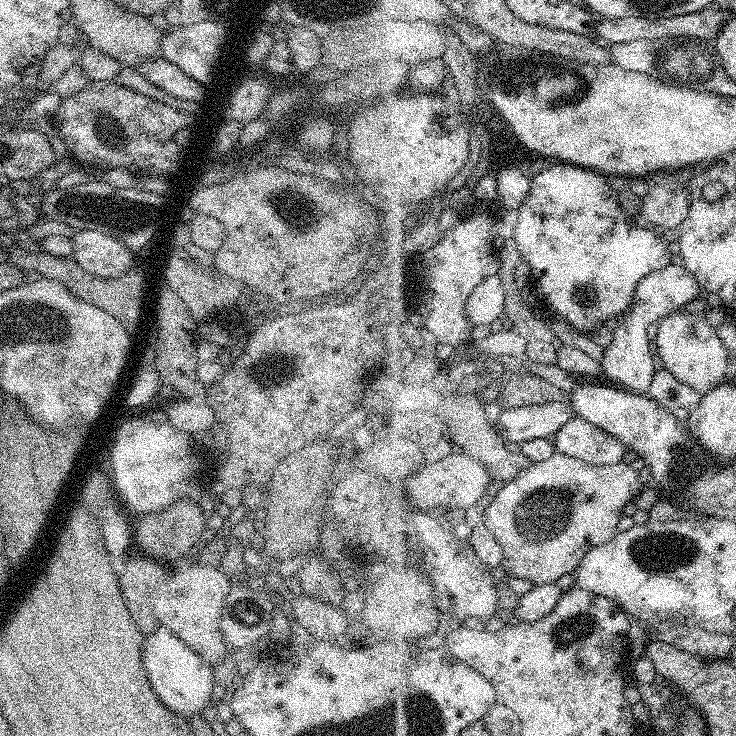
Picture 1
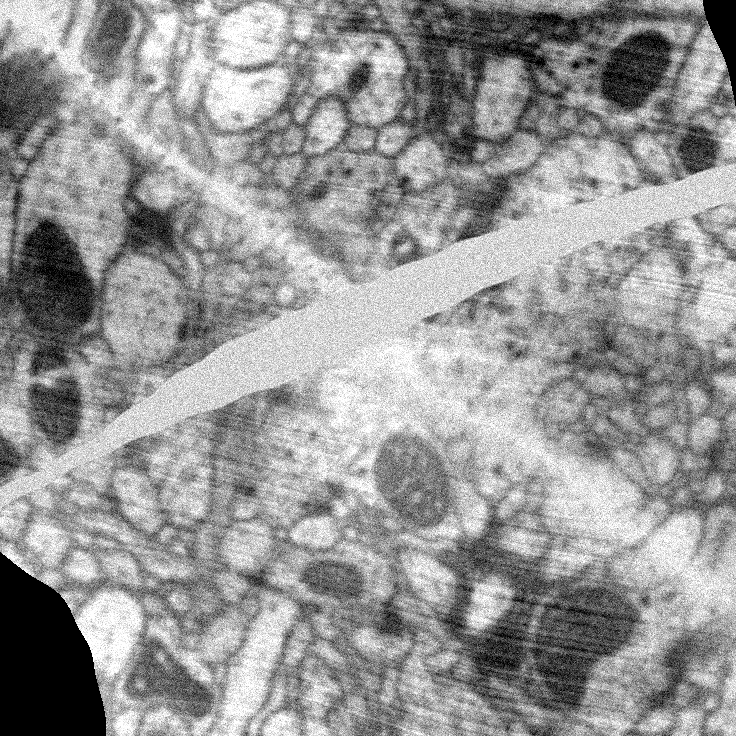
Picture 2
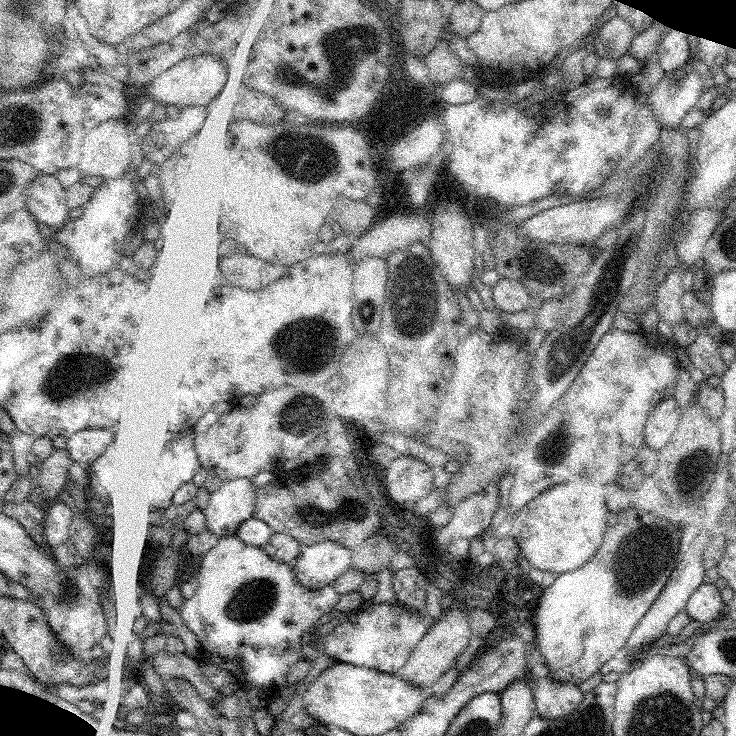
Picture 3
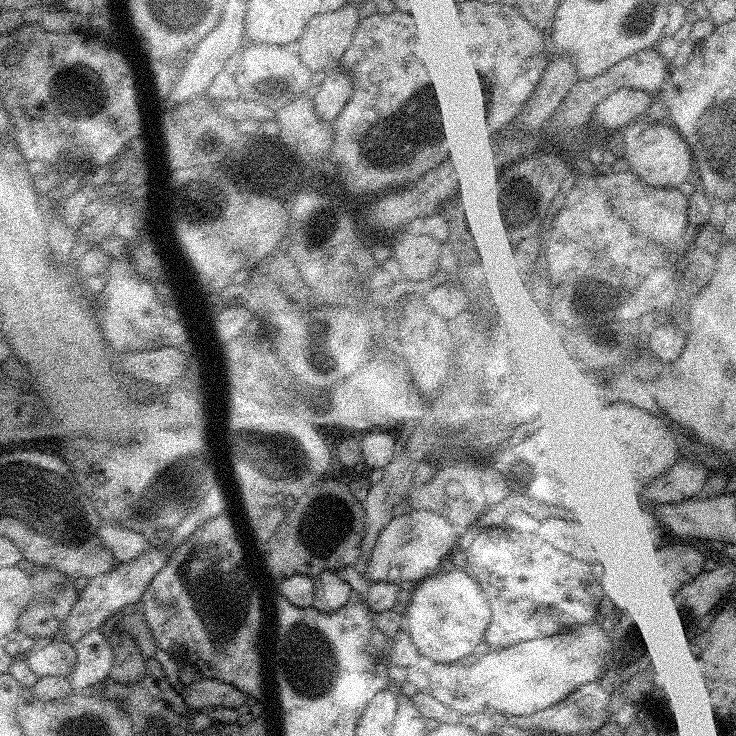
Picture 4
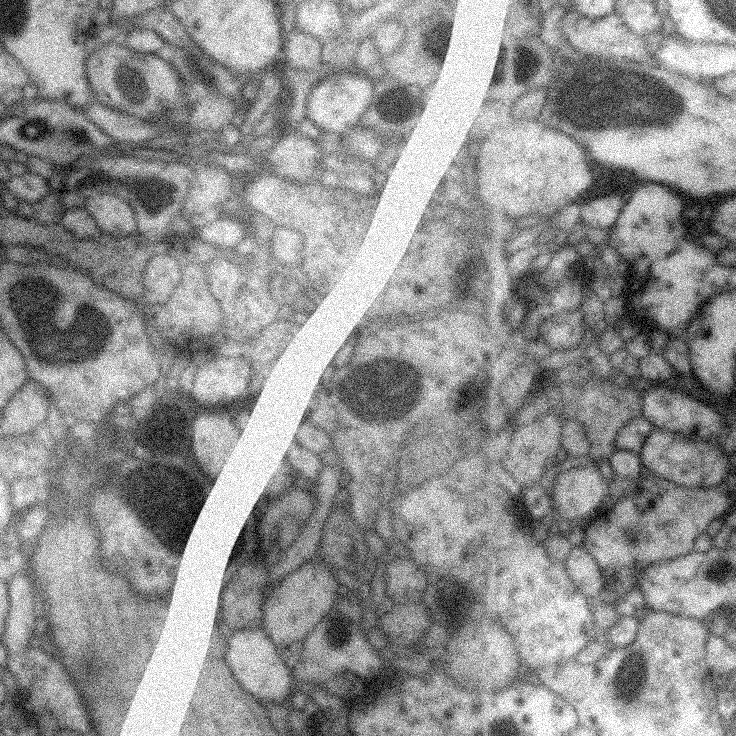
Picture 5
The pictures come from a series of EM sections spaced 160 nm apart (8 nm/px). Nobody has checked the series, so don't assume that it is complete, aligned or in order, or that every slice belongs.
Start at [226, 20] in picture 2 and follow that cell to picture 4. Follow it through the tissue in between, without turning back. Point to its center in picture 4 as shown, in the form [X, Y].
[518, 681]

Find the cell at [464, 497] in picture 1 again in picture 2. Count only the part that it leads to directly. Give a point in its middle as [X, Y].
[421, 162]

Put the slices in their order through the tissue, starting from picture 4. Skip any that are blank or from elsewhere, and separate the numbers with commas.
4, 3, 2, 5, 1

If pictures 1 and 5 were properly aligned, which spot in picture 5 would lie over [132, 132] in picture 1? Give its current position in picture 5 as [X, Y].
[159, 105]

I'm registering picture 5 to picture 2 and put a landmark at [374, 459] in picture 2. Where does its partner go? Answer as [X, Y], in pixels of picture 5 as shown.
[403, 355]

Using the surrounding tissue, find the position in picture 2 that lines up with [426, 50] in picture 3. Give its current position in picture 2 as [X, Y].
[511, 712]

